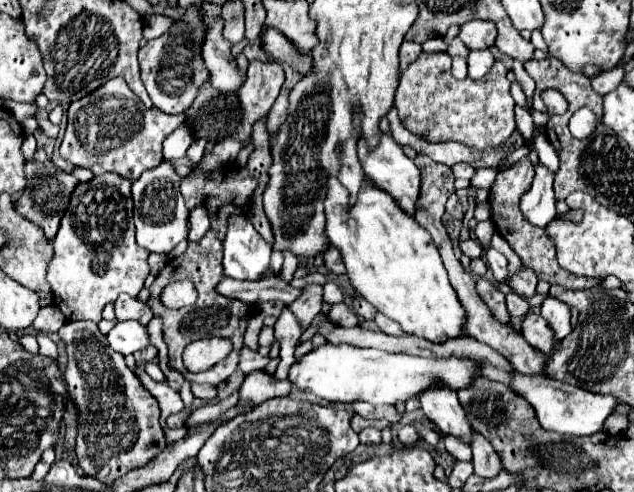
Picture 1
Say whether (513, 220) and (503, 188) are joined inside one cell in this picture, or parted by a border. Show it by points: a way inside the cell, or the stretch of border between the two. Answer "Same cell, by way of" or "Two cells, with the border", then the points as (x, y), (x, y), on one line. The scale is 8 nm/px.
Same cell, by way of (509, 204)

